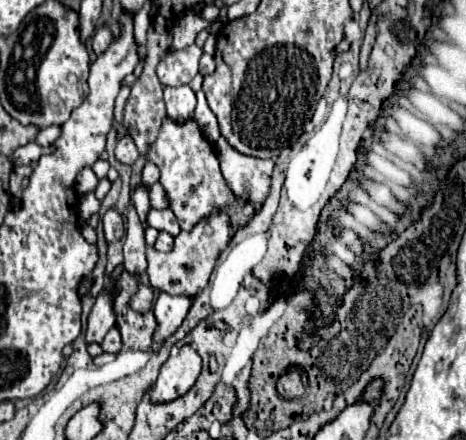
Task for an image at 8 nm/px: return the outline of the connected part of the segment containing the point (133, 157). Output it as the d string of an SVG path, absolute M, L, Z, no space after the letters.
M126 134L126 136L122 136L120 140L118 140L118 144L116 144L116 158L122 162L122 164L134 164L136 160L138 160L138 156L140 156L140 152L136 150L136 144L132 142L132 136L130 134Z

